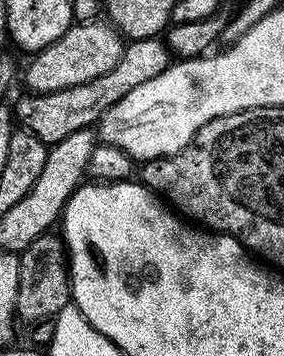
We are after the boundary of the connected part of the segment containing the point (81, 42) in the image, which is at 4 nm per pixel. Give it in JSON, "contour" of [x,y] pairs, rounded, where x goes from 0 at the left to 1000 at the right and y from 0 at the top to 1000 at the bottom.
{"contour":[[[320,56],[310,62],[275,62],[246,73],[239,90],[225,90],[225,101],[211,101],[211,112],[197,112],[197,124],[169,124],[169,135],[130,143],[116,154],[120,163],[106,174],[106,188],[88,188],[85,230],[92,230],[109,256],[123,264],[165,264],[169,258],[211,258],[211,247],[268,247],[268,236],[310,236],[324,225],[338,225],[338,213],[366,213],[366,202],[394,202],[394,191],[408,191],[408,180],[423,169],[437,138],[437,110],[384,59]]]}

